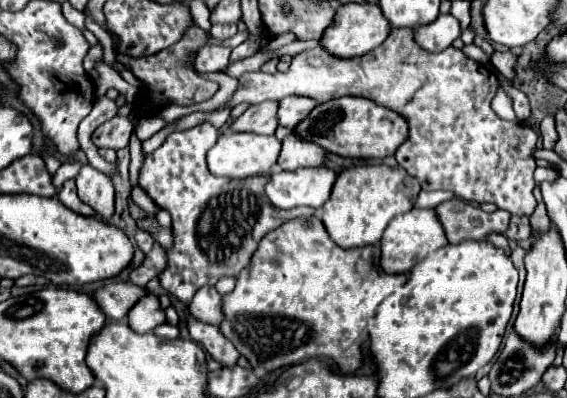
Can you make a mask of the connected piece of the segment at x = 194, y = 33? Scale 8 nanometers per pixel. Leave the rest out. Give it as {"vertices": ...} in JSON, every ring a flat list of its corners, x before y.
{"vertices":[[188,25,188,29,184,31,182,39,174,45,170,45,168,49,162,49,154,55,148,57,130,57,126,53,118,53,116,59,118,63,122,63,126,69,130,69,134,73,134,77,138,77,142,81,140,93,138,93,138,101,136,101,136,113,138,117,148,117,158,113,162,107,166,105,192,105,192,103,202,103,206,99,210,99,216,91,218,91,218,83,204,79,196,69,194,69,194,61,192,55,196,55,200,51,200,47,204,47,210,41,210,33,196,27,196,25]]}

